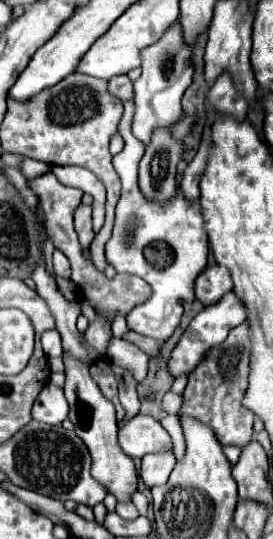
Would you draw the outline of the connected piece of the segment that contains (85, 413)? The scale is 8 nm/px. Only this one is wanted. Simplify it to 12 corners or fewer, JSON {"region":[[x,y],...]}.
{"region":[[65,359],[65,399],[87,445],[91,473],[117,501],[137,489],[137,469],[117,443],[115,407]]}

